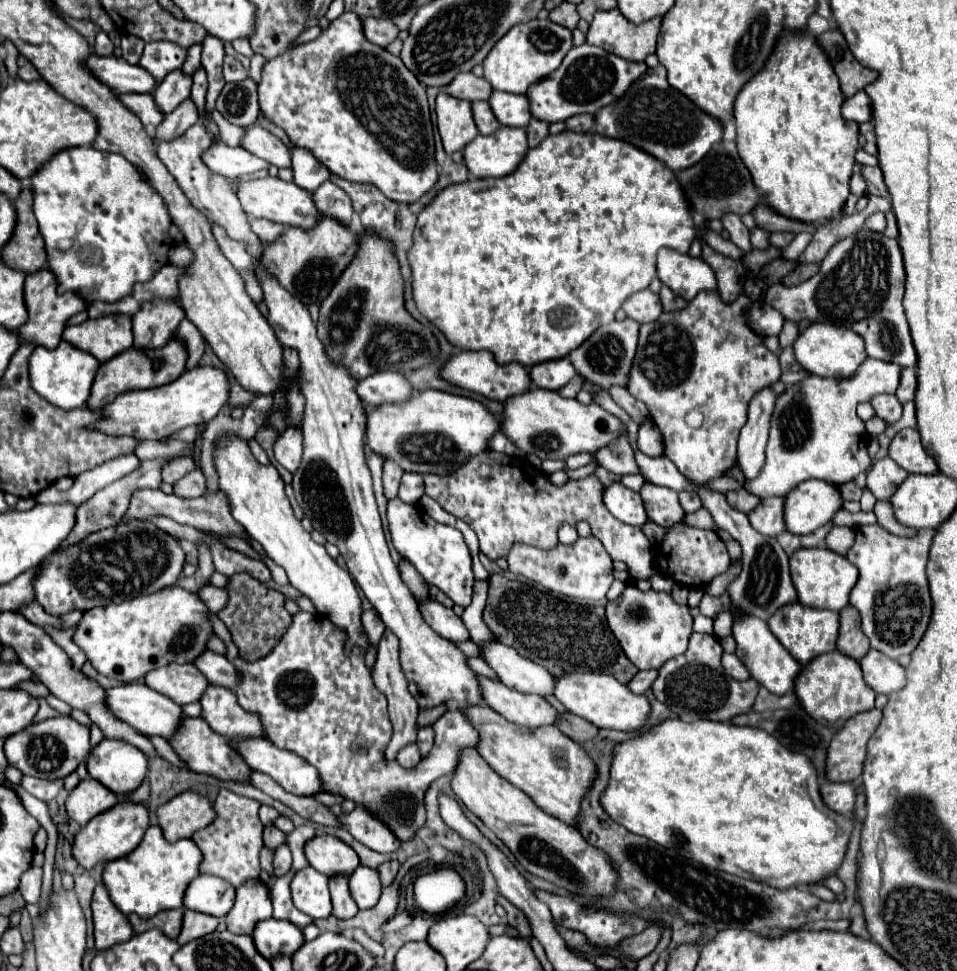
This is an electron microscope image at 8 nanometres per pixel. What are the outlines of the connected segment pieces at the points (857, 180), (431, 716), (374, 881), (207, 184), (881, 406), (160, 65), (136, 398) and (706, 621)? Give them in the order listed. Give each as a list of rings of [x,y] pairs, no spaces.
[[[858,172],[852,174],[852,180],[850,180],[850,192],[852,192],[854,196],[858,196],[858,198],[866,194],[866,184],[864,184],[864,180],[862,180],[862,176],[860,176]]]
[[[438,706],[438,708],[432,708],[432,710],[420,710],[420,726],[434,724],[446,710],[448,710],[446,706]]]
[[[358,866],[350,878],[348,878],[348,884],[350,884],[350,894],[354,898],[354,902],[358,904],[358,908],[372,908],[376,906],[378,898],[380,898],[380,892],[382,892],[382,886],[380,886],[380,878],[378,878],[378,872],[374,868],[368,868],[368,866]]]
[[[194,124],[178,138],[166,142],[166,140],[154,140],[156,142],[156,154],[158,158],[164,162],[164,166],[168,168],[168,172],[176,178],[178,186],[182,188],[182,192],[188,196],[188,200],[192,200],[192,204],[204,212],[204,216],[208,216],[208,220],[212,220],[214,224],[226,228],[226,232],[236,238],[236,240],[242,240],[248,244],[250,252],[254,254],[256,262],[254,262],[254,268],[262,268],[258,258],[260,258],[260,250],[262,250],[262,244],[258,242],[258,238],[250,232],[250,226],[248,226],[248,220],[246,220],[246,214],[240,206],[240,200],[236,196],[236,192],[232,190],[232,184],[230,180],[226,180],[224,176],[220,174],[214,174],[204,162],[202,162],[202,154],[210,148],[210,134],[206,132],[206,128],[202,124]]]
[[[880,394],[880,396],[874,396],[870,404],[874,406],[876,416],[880,416],[882,420],[886,420],[888,424],[898,422],[900,416],[902,416],[902,404],[900,404],[898,398],[892,396],[892,394]]]
[[[154,40],[144,46],[144,54],[138,64],[146,68],[156,80],[162,80],[168,72],[184,64],[186,54],[186,48],[180,44],[174,44],[170,40]]]
[[[196,366],[166,386],[124,392],[114,402],[104,406],[102,410],[104,420],[92,428],[116,436],[126,434],[140,440],[162,440],[174,434],[176,430],[182,430],[184,426],[208,424],[228,402],[228,398],[230,398],[228,374],[214,366]]]
[[[702,614],[697,615],[693,618],[693,631],[704,634],[713,634],[713,620]]]

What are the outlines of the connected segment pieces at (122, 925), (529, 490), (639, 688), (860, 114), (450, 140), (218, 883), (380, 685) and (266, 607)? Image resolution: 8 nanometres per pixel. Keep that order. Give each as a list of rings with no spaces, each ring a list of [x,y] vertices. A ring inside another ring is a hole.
[[[98,884],[92,898],[92,914],[94,914],[94,938],[96,950],[108,950],[114,944],[128,942],[132,938],[132,926],[116,910],[104,884]]]
[[[488,450],[448,476],[424,474],[424,484],[432,500],[476,532],[480,552],[490,560],[506,558],[514,544],[528,544],[540,550],[556,548],[558,528],[562,524],[578,526],[578,522],[588,522],[592,534],[602,542],[610,558],[626,562],[632,578],[642,580],[656,574],[650,540],[646,536],[636,536],[636,528],[622,524],[606,510],[604,484],[598,476],[568,480],[556,486],[542,470],[530,466],[526,460]]]
[[[644,670],[644,672],[638,672],[638,674],[630,680],[628,688],[630,688],[634,694],[644,694],[646,690],[650,690],[650,686],[654,684],[656,678],[658,678],[658,670]]]
[[[864,90],[856,92],[856,96],[846,98],[842,104],[842,116],[852,122],[870,122],[872,120],[872,106],[868,94]]]
[[[440,90],[436,98],[436,114],[440,138],[448,156],[456,150],[464,150],[464,146],[476,138],[478,130],[468,100],[458,100]]]
[[[198,876],[186,888],[184,906],[208,916],[224,918],[234,904],[234,886],[218,876]]]
[[[384,632],[382,634],[372,678],[374,678],[376,688],[388,698],[388,714],[390,714],[390,722],[394,726],[394,734],[392,734],[390,744],[386,746],[384,758],[386,758],[386,762],[394,762],[396,756],[398,756],[398,752],[404,746],[416,742],[416,736],[418,736],[418,724],[416,724],[416,720],[418,720],[418,704],[412,698],[412,694],[408,692],[408,684],[406,684],[404,674],[400,670],[400,664],[398,664],[398,640],[396,640],[396,636],[392,632]]]
[[[234,574],[226,590],[230,594],[230,602],[224,610],[218,612],[218,618],[228,626],[232,640],[244,660],[254,662],[264,658],[286,632],[286,628],[292,624],[292,616],[282,606],[284,596],[274,590],[268,590],[262,582],[250,578],[248,574]]]

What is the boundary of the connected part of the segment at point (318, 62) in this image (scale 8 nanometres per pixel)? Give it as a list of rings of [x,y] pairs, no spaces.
[[[344,12],[326,30],[322,30],[322,34],[316,40],[310,40],[306,44],[294,46],[292,50],[284,52],[284,56],[278,56],[276,60],[268,60],[264,64],[264,68],[262,68],[262,80],[260,80],[260,86],[258,86],[258,94],[260,94],[260,108],[264,110],[264,118],[268,122],[272,122],[274,126],[282,128],[286,132],[286,136],[290,138],[292,146],[300,146],[300,148],[312,150],[314,156],[330,172],[342,176],[344,180],[374,184],[386,198],[390,198],[394,202],[404,202],[404,204],[412,204],[412,202],[420,200],[438,182],[438,168],[436,168],[438,164],[436,164],[436,158],[434,158],[434,134],[432,134],[432,122],[430,122],[426,88],[404,66],[404,62],[398,56],[394,56],[386,48],[380,48],[380,46],[376,46],[376,44],[366,40],[364,28],[362,28],[362,18],[356,12]]]

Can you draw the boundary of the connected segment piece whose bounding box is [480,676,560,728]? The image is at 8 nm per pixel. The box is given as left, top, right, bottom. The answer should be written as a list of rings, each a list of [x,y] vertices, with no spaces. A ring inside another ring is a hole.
[[[480,676],[480,688],[484,688],[486,704],[512,724],[542,728],[552,726],[560,720],[558,710],[542,696],[524,696],[522,692],[512,690],[502,682],[492,682],[484,676]]]

